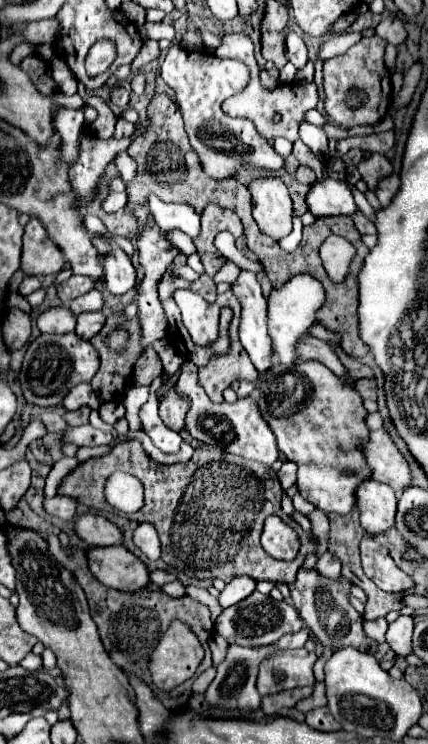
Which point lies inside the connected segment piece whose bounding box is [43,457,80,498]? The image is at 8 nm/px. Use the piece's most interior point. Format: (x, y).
(64, 466)

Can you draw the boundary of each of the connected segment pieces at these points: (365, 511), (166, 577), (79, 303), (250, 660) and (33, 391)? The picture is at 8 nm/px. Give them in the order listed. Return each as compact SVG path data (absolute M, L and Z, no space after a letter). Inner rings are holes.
M369 481L359 485L357 509L361 513L361 525L371 535L381 535L395 525L397 495L391 487L379 481Z
M153 571L151 573L151 583L153 585L165 585L165 583L173 583L173 581L177 581L177 575L173 575L173 573L169 573L169 571Z
M91 289L87 295L83 295L79 299L73 299L69 305L73 315L85 313L85 311L101 311L101 307L103 307L103 301L101 301L101 293L97 289Z
M303 629L299 633L291 633L291 635L285 635L283 639L279 639L277 643L273 645L267 645L267 647L261 647L261 649L249 649L249 647L239 647L239 645L231 645L229 651L227 651L227 657L221 665L217 665L217 677L211 681L211 685L207 687L205 691L205 701L209 707L217 707L217 709L223 709L223 713L227 717L233 717L233 713L251 713L259 707L261 703L261 695L257 693L255 689L255 679L257 679L257 667L259 663L275 653L275 651L283 651L283 649L299 649L305 645L305 641L309 639L309 631Z
M75 333L39 335L25 353L19 381L27 403L39 407L55 407L65 399L71 387L79 383L89 383L97 369L99 369L99 357L89 341L79 339Z

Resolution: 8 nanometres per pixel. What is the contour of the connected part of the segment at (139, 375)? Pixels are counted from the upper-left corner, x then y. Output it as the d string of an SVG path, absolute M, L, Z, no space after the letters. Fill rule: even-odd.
M147 347L145 353L137 359L133 379L135 379L137 385L143 385L143 383L151 385L151 381L153 381L157 375L161 375L161 371L163 371L163 367L161 367L159 355L155 353L153 347Z

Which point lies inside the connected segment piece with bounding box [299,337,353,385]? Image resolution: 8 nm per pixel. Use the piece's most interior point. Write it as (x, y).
(310, 348)

